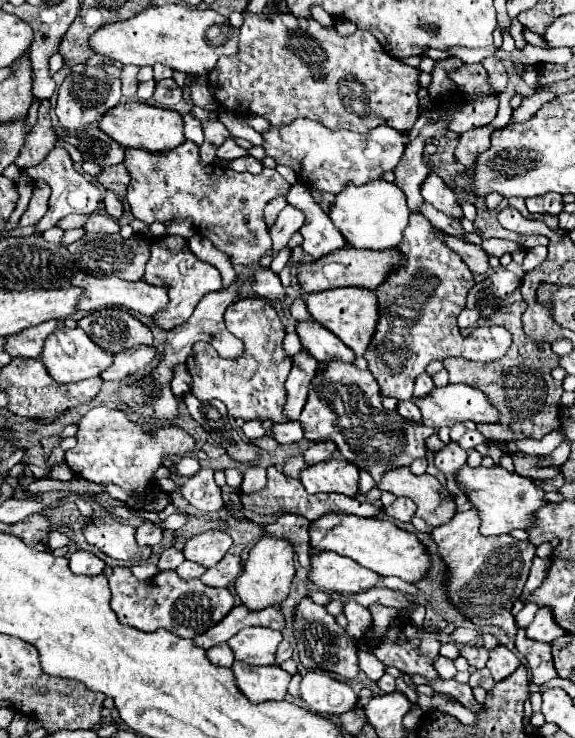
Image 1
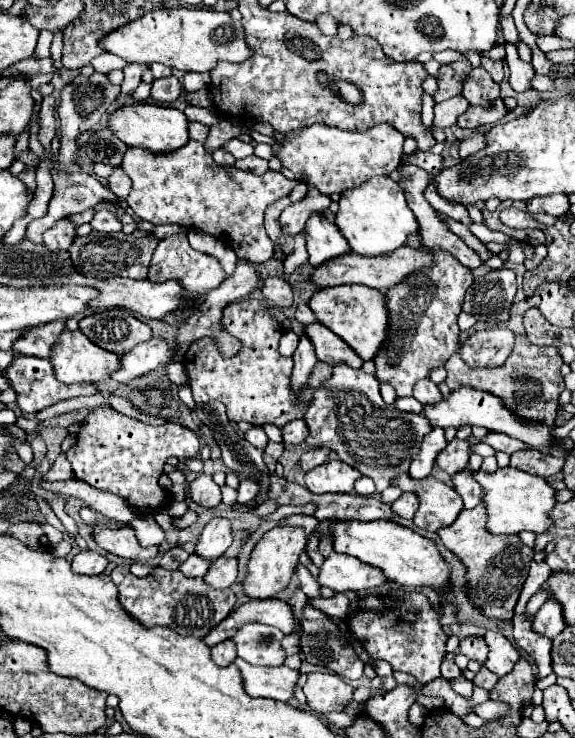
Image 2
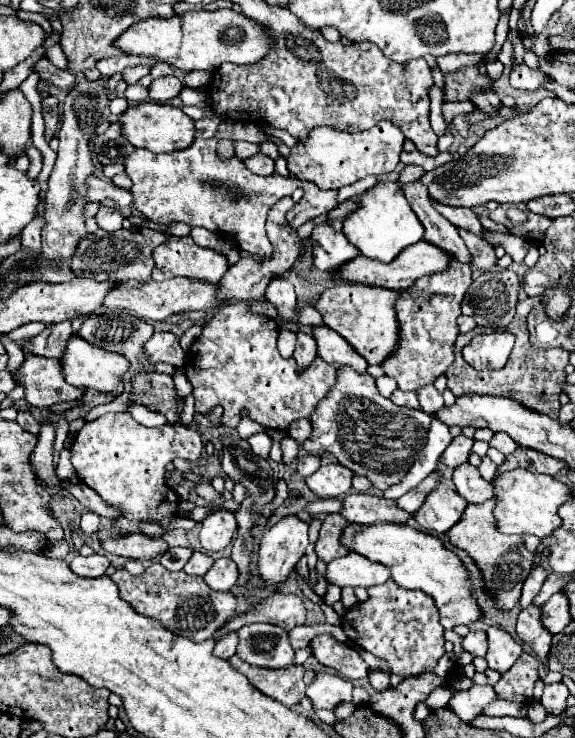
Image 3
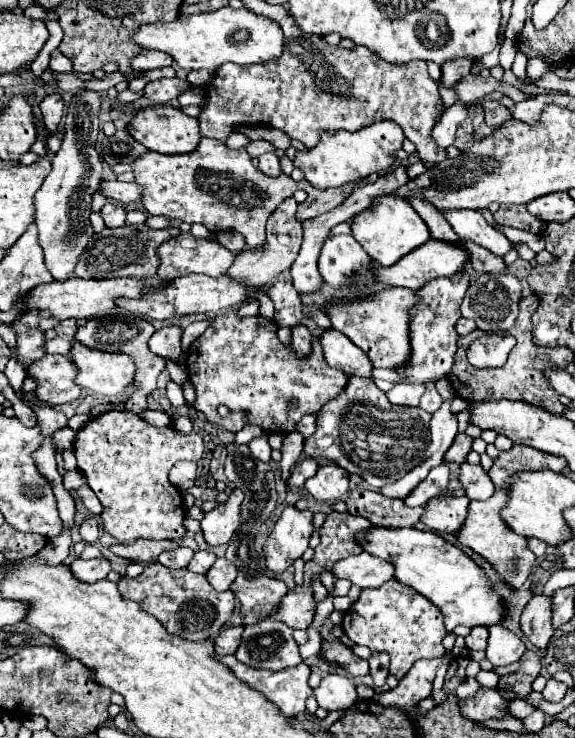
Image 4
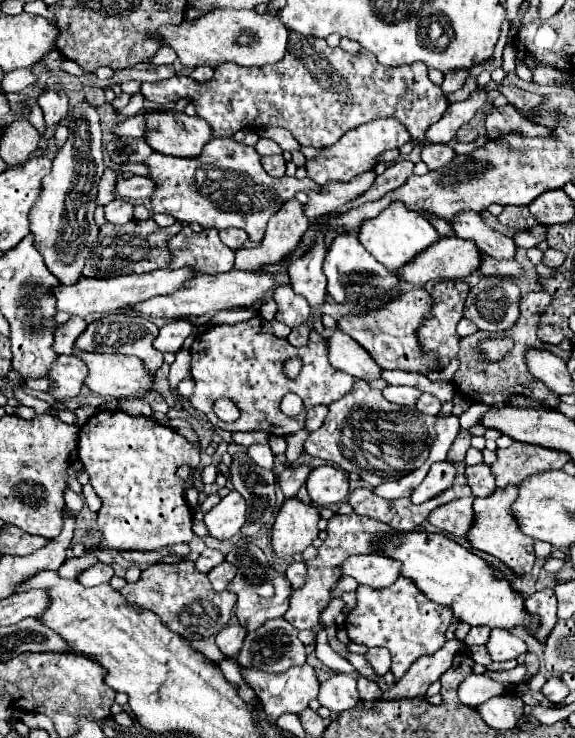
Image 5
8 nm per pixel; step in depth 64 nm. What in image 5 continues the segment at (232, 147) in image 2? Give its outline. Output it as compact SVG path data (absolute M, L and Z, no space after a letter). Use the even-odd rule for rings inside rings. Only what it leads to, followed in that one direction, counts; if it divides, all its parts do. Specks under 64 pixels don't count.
M260 138L260 140L256 142L254 150L256 150L260 156L268 156L268 154L282 154L282 148L280 148L276 142L268 140L268 138Z

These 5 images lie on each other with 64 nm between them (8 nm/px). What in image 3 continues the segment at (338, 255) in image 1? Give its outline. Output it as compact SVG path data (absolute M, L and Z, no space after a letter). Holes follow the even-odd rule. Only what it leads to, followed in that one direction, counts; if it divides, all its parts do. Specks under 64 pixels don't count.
M418 242L418 244L412 244L408 248L404 248L392 262L384 264L384 262L378 262L378 260L368 260L366 256L356 256L352 258L348 264L342 264L336 272L336 278L342 278L346 282L358 282L358 284L368 284L368 286L378 286L378 288L388 288L388 290L404 290L408 288L410 284L414 284L416 278L420 276L426 276L426 274L434 274L434 272L442 272L444 268L448 268L448 262L452 258L428 244L428 242Z

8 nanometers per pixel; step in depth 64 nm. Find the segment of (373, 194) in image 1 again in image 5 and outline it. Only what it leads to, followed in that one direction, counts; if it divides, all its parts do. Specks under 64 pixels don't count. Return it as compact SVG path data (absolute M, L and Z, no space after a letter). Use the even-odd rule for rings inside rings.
M400 202L388 204L376 218L364 220L358 230L358 240L362 242L362 246L392 272L396 268L402 268L408 260L412 260L412 256L420 254L424 248L428 248L428 244L434 244L438 238L438 232L420 212L412 212Z

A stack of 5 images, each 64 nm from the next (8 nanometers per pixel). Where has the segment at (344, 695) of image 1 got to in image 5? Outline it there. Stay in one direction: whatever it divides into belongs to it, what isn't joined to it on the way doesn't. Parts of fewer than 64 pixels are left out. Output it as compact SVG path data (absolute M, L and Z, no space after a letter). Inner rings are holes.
M332 674L328 680L320 684L320 692L318 692L320 706L336 714L354 708L358 700L360 696L358 696L356 680L348 674Z

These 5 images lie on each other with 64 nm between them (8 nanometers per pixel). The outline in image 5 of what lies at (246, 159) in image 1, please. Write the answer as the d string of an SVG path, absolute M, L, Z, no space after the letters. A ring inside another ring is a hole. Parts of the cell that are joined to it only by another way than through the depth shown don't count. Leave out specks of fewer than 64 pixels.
M266 156L260 160L264 170L270 174L270 176L284 176L284 170L286 170L286 162L282 156Z

